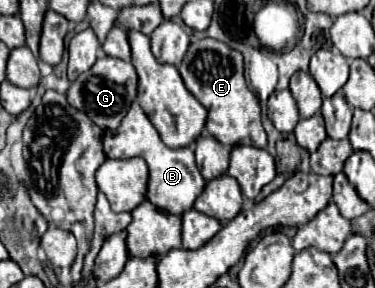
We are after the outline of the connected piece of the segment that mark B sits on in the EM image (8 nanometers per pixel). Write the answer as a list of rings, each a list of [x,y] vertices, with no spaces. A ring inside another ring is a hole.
[[[133,102],[133,106],[129,108],[129,112],[125,114],[125,118],[121,120],[117,130],[105,130],[103,134],[103,150],[109,158],[133,158],[133,156],[141,156],[147,166],[149,166],[149,184],[147,184],[147,200],[151,204],[155,204],[159,210],[167,212],[167,214],[183,214],[187,210],[193,208],[197,196],[203,192],[205,188],[205,180],[197,170],[195,164],[195,156],[193,156],[193,148],[167,148],[161,138],[159,132],[155,130],[155,126],[151,124],[151,120],[145,116],[145,112],[141,110],[141,106],[137,102]]]

